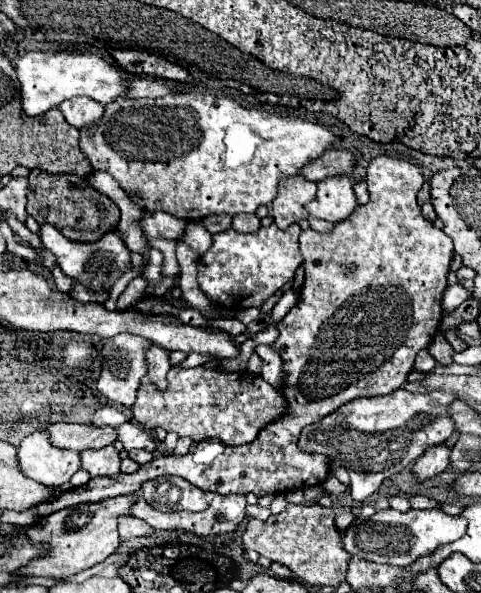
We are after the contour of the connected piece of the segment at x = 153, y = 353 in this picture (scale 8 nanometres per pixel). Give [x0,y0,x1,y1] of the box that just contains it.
[146,347,172,389]

